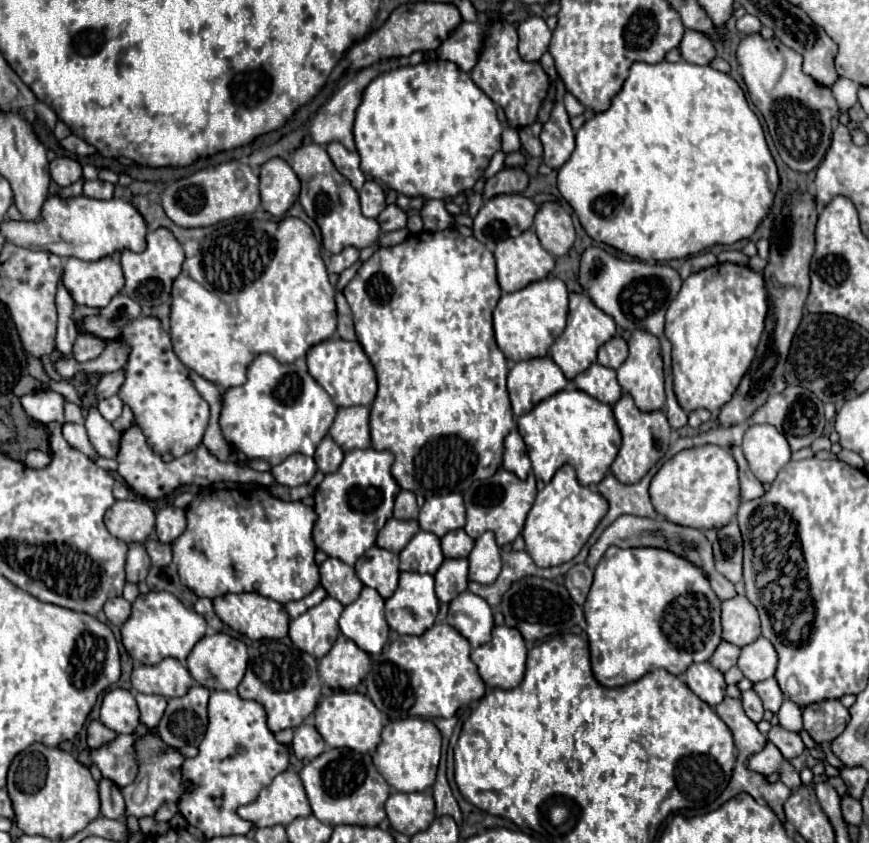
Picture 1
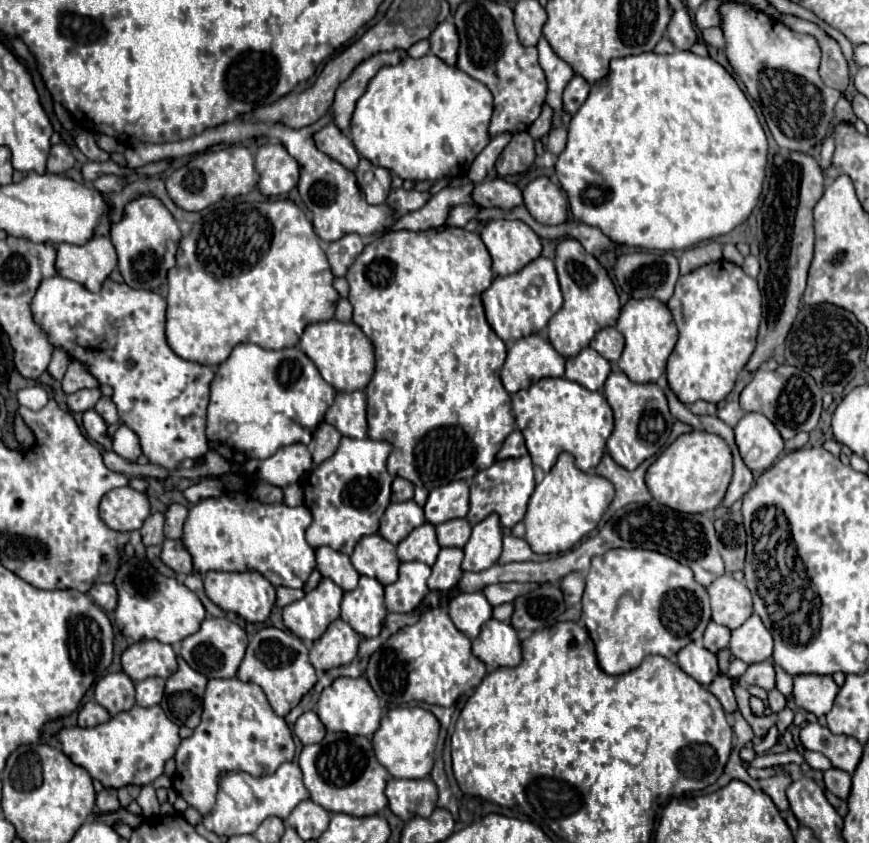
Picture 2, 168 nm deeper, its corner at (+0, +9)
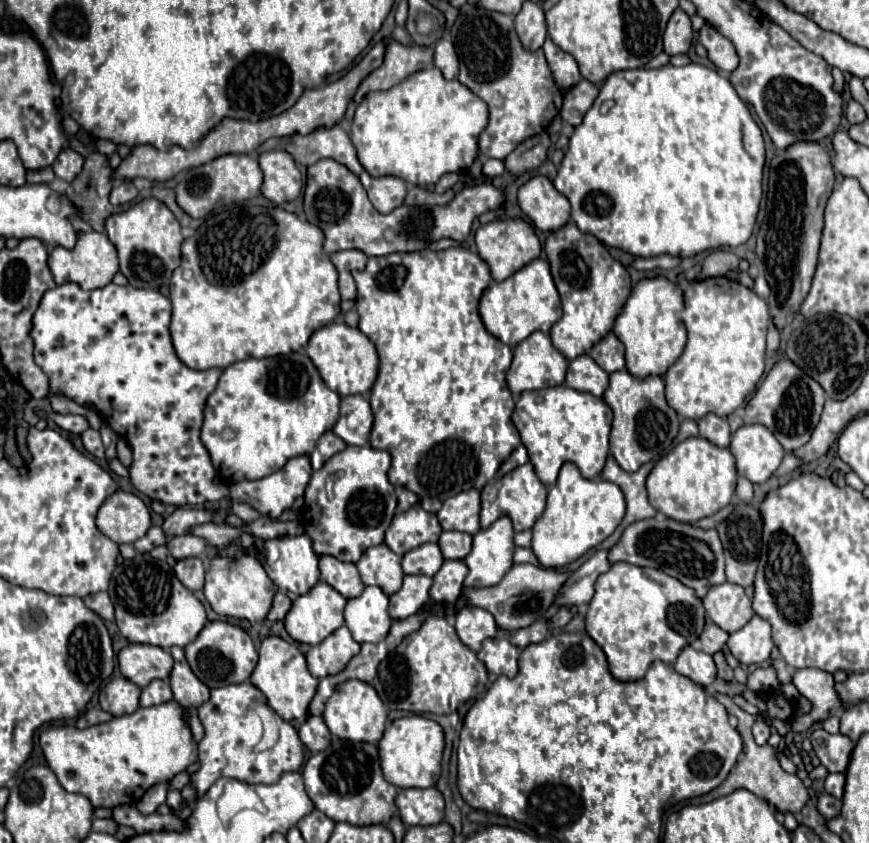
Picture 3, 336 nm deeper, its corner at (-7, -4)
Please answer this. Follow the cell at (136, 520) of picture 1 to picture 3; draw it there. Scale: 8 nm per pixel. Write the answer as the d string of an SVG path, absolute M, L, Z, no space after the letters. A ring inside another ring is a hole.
M117 490L99 508L95 524L113 542L133 544L151 528L151 516L139 496Z

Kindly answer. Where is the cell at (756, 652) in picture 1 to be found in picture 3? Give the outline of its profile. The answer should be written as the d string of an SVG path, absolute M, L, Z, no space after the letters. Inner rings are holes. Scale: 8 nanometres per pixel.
M753 616L743 628L729 634L727 646L741 664L759 666L771 656L771 624L767 624L767 620L761 616Z

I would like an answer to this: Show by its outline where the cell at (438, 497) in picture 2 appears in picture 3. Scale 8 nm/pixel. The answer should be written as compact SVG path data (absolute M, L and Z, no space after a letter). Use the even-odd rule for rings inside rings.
M471 488L447 498L443 502L443 508L437 512L437 518L443 530L459 530L475 534L481 530L479 510L481 510L479 490Z

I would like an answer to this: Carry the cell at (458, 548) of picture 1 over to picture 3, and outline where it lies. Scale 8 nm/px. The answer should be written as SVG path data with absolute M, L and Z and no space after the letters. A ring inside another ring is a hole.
M451 530L451 532L443 532L437 544L443 552L443 558L455 560L455 558L465 558L471 552L471 542L473 542L471 534Z

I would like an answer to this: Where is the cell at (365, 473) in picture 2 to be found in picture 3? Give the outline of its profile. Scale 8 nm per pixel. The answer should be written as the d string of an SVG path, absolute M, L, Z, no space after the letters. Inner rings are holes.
M347 446L343 452L331 456L321 470L313 472L305 490L301 522L313 540L317 556L329 554L341 562L357 562L369 546L383 542L397 506L395 488L387 480L389 466L389 452L375 450L371 446ZM329 474L335 476L334 481L327 479ZM327 484L332 491L329 496Z

